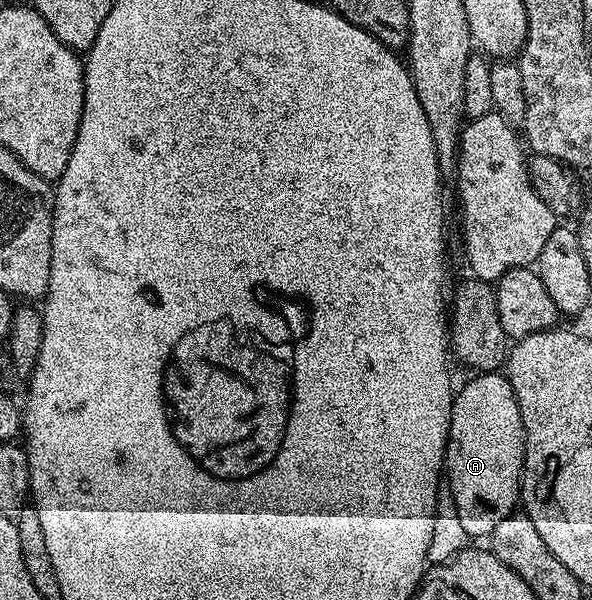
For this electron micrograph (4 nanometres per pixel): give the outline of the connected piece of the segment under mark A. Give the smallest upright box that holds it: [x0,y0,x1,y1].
[445,371,523,537]

